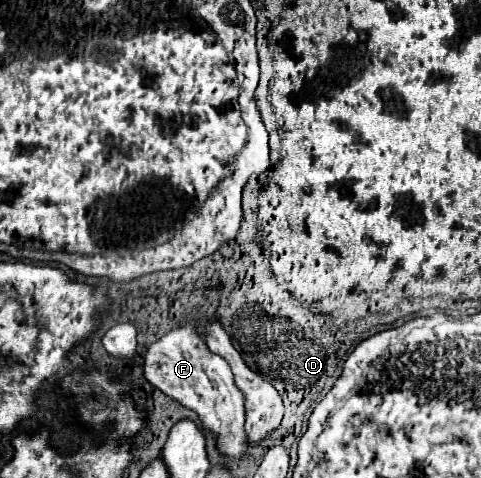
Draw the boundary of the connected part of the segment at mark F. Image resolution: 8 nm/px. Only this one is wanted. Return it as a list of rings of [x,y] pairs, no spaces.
[[[193,320],[177,330],[171,330],[149,346],[145,354],[145,378],[167,396],[195,410],[203,422],[203,428],[219,436],[217,446],[221,452],[239,458],[241,452],[247,450],[247,434],[243,430],[243,394],[233,384],[229,364],[221,356],[209,352],[205,340],[195,332]]]

